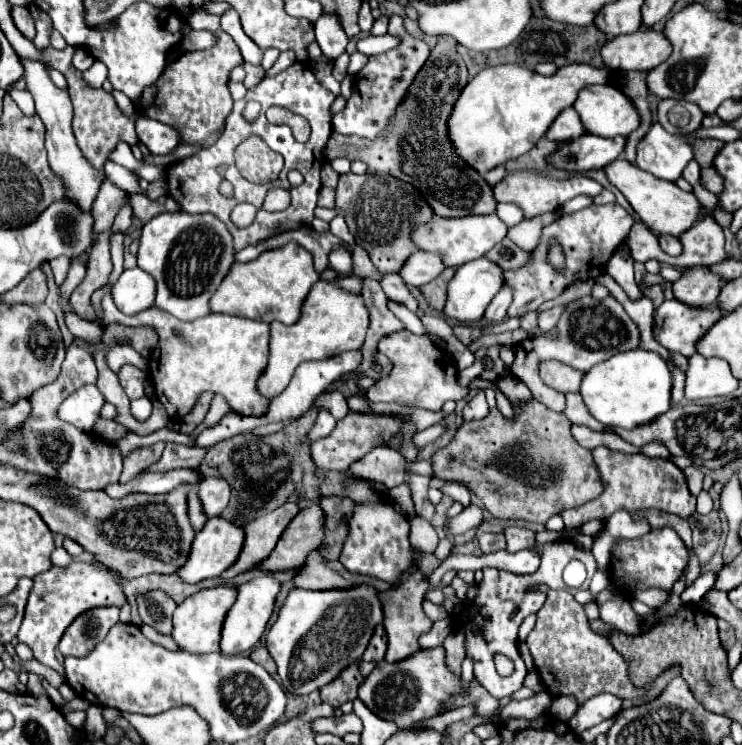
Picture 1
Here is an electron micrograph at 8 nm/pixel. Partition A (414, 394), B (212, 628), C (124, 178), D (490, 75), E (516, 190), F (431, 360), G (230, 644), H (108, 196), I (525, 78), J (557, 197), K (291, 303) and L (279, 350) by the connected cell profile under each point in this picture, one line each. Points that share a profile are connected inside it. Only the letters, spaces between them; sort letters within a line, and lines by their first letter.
A F
B
C
D I
E J
G
H
K
L

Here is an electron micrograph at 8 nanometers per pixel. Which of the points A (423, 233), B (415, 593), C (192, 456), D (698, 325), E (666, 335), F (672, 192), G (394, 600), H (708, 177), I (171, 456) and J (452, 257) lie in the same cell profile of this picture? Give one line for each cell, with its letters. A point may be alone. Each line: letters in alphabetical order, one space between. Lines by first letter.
A J
B G
C I
D E
F
H

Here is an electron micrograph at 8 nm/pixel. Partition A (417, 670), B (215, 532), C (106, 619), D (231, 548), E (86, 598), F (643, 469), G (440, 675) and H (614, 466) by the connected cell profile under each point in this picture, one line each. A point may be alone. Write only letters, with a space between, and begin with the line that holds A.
A G
B D
C
E
F H

